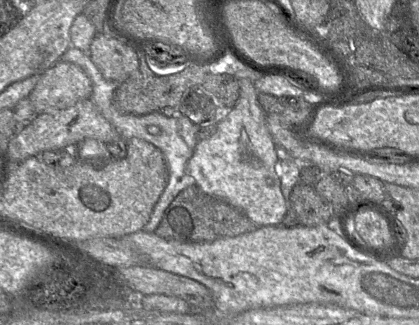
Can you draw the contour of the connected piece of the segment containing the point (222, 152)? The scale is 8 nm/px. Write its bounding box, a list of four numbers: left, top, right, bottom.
[187,78,287,226]

